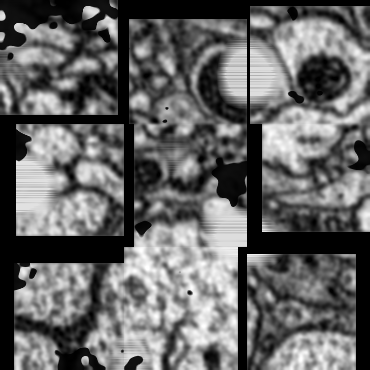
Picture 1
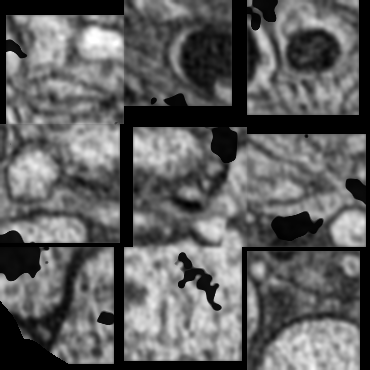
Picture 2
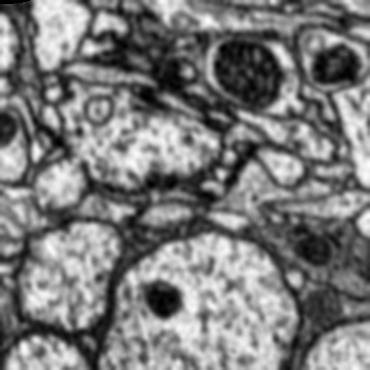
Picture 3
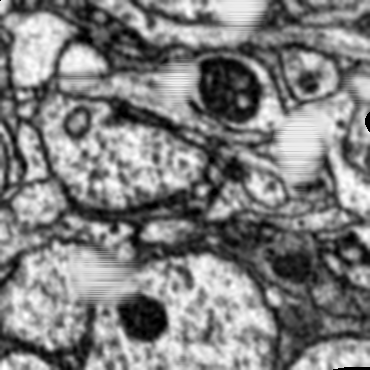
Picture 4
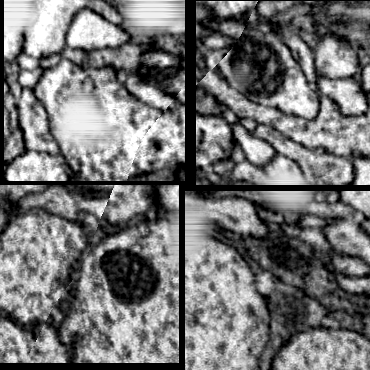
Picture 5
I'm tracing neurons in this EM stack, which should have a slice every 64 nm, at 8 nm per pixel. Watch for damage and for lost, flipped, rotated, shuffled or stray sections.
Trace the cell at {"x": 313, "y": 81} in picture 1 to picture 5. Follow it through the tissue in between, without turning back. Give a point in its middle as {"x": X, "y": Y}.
{"x": 334, "y": 59}

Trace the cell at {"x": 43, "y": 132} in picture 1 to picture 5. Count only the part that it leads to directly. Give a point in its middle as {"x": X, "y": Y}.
{"x": 33, "y": 175}

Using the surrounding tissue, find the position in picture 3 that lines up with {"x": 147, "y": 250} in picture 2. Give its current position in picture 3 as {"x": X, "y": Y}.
{"x": 183, "y": 255}

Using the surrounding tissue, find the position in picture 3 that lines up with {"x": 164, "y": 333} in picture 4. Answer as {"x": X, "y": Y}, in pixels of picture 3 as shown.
{"x": 183, "y": 317}

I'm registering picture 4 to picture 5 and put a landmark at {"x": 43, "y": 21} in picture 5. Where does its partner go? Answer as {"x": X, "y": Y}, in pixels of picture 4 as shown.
{"x": 32, "y": 51}

